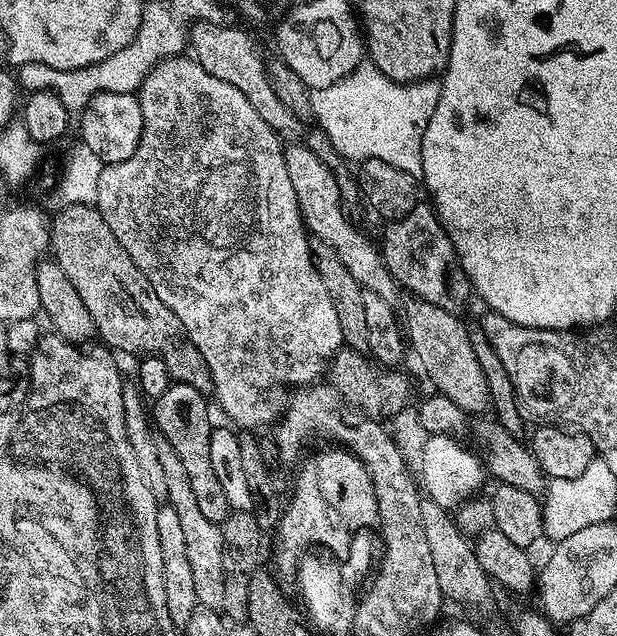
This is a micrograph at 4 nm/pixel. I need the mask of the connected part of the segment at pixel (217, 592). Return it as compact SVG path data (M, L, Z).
M161 439L156 444L159 462L161 467L163 467L163 475L165 475L165 497L168 504L177 511L182 526L187 545L187 560L189 562L189 571L191 571L191 583L193 583L193 588L195 588L198 604L202 608L211 608L215 612L220 612L223 585L227 576L222 555L221 527L201 514L195 494L193 494L193 489L191 489L189 471L169 442Z

